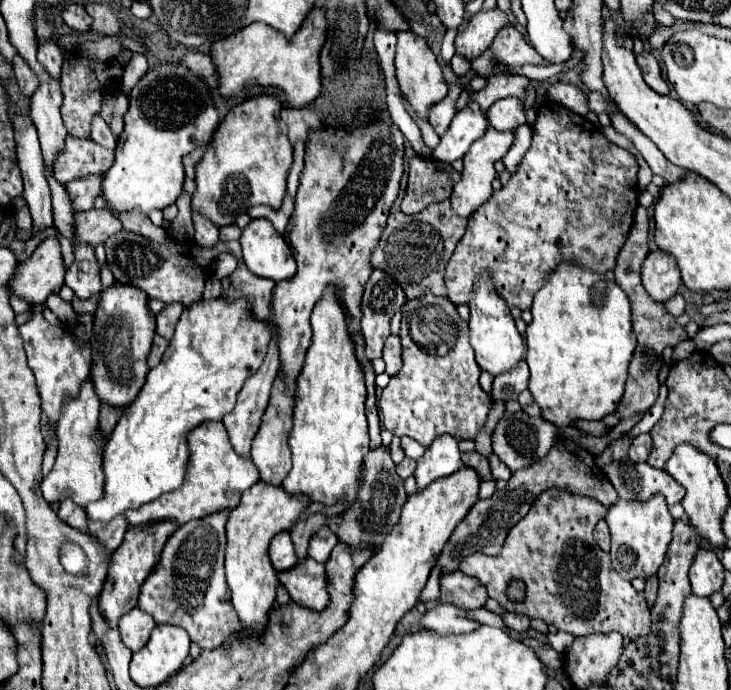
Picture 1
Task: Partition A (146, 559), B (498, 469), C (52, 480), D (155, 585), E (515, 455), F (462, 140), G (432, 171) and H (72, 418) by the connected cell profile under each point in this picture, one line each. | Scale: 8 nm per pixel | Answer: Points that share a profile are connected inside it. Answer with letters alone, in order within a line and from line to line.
A
B
C H
D
E
F
G

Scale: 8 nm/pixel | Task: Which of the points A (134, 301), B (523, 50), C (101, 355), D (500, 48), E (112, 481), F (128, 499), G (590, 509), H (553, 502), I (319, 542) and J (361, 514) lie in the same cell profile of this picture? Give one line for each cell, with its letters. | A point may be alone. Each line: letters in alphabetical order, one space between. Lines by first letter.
A C
B D
E F
G H
I
J

